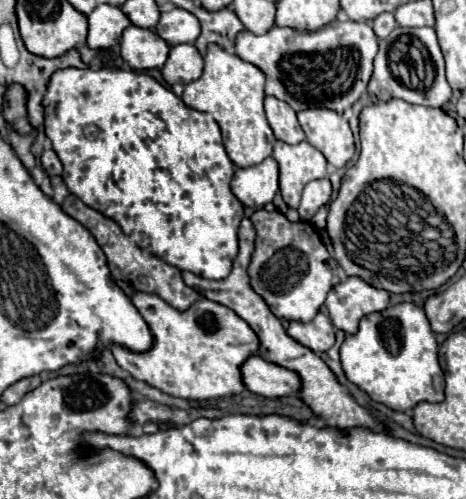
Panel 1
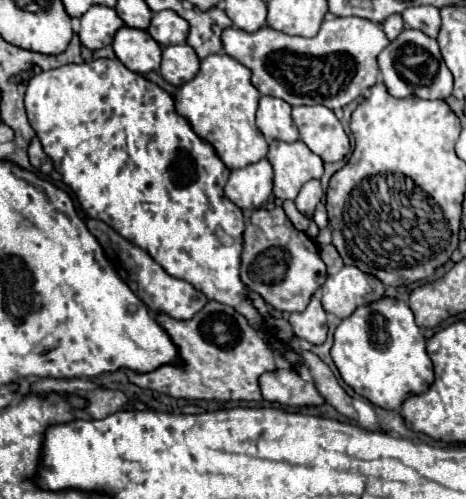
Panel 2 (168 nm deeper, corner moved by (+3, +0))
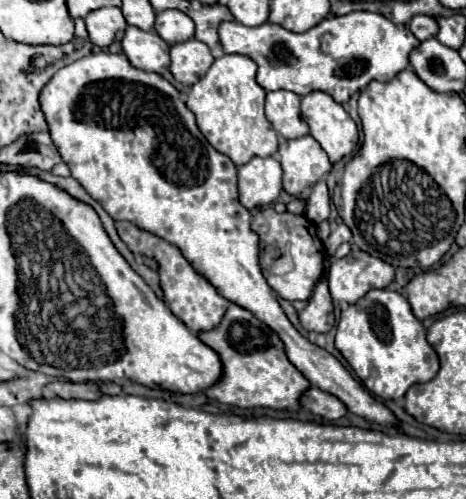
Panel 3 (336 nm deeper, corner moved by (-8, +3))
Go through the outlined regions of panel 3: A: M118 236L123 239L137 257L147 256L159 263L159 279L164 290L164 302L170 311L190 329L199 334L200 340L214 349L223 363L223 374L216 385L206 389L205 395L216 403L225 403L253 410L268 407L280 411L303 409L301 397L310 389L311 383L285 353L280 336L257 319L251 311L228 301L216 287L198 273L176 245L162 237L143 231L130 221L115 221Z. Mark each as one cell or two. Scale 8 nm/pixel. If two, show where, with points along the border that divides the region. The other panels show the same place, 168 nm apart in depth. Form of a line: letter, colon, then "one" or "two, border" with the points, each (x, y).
A: two, border (231, 303), (214, 328), (202, 331), (199, 334)

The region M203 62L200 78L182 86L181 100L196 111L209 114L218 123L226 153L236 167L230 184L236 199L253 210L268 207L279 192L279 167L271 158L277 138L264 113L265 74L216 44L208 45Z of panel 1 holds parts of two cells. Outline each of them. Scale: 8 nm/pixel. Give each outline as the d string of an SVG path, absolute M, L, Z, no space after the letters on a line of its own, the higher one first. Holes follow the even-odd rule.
M216 44L207 47L203 56L204 68L200 78L182 86L181 100L198 112L216 120L221 130L226 153L236 168L248 168L272 157L277 138L272 133L264 113L265 74L260 68L243 62L236 54L222 50Z
M268 157L260 164L236 168L230 189L243 206L253 210L268 207L279 192L279 167Z

